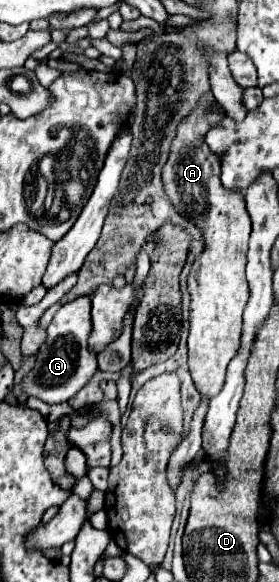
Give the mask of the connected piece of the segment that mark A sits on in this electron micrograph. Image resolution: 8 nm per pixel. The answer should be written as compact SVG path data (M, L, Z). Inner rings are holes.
M212 93L204 95L192 117L180 125L172 141L170 159L164 165L164 187L168 197L172 197L172 203L186 219L200 227L206 239L206 249L192 265L188 277L192 297L188 365L196 389L206 399L212 399L222 391L226 367L240 351L242 311L250 297L248 281L244 277L250 233L248 211L244 209L244 197L240 197L240 193L232 193L220 185L220 161L216 161L214 153L204 145L208 125L214 125L224 115L222 111L208 111L210 101L214 101Z

